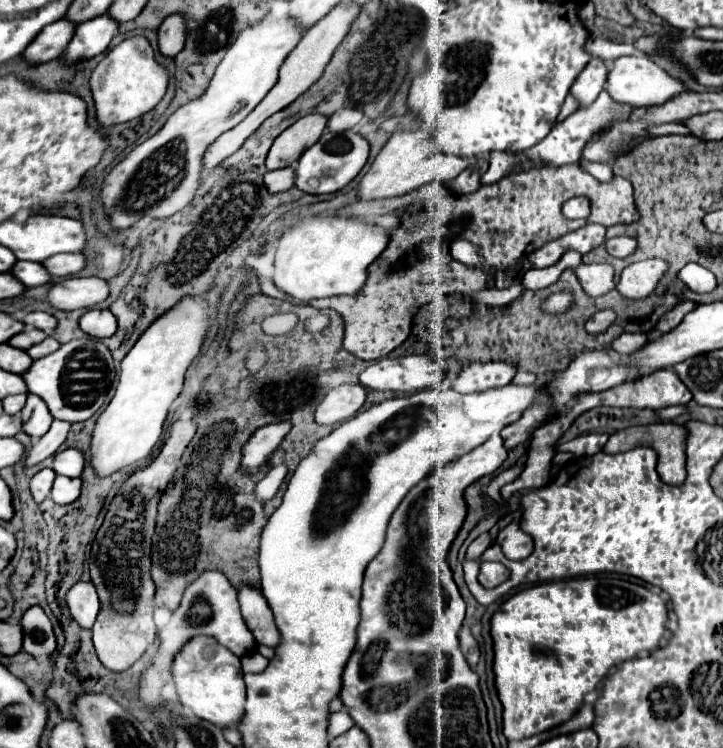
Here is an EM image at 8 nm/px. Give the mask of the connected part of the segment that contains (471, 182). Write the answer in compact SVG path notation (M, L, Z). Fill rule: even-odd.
M468 168L468 170L464 170L462 174L458 174L454 180L450 180L446 186L452 190L452 192L474 192L474 190L478 190L480 188L480 174L476 172L476 170L472 170L472 168Z

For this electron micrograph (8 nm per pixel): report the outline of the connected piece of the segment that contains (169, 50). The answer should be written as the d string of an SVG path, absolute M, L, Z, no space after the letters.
M170 14L162 22L162 26L158 28L158 46L160 46L160 52L164 56L176 56L184 48L186 36L188 36L186 18L182 14Z

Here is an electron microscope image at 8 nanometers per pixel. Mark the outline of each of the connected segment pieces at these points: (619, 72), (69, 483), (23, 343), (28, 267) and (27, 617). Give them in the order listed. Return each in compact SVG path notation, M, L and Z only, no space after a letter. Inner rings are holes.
M638 54L638 56L622 56L612 62L610 74L608 74L608 92L612 98L624 104L632 106L662 106L674 96L688 92L684 82L676 76L670 76L664 68L654 64L648 56ZM654 94L668 94L668 96L654 96Z
M58 476L52 486L52 500L56 504L72 504L82 492L82 480L80 478L66 478Z
M28 328L28 330L20 332L20 334L16 334L14 338L10 338L10 340L8 340L8 344L10 344L12 348L18 348L18 350L28 350L30 346L34 346L34 344L42 342L44 338L46 338L46 334L44 334L42 330Z
M16 262L16 266L12 268L12 274L26 286L44 286L52 280L50 272L42 266L42 264L34 264L34 262Z
M34 606L22 616L24 630L24 650L32 656L50 656L56 652L56 636L50 618L42 608Z

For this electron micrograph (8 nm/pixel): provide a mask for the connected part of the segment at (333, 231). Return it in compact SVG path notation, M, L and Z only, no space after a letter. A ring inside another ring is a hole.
M338 212L314 216L278 238L276 272L272 280L282 292L300 302L336 294L356 294L364 286L366 268L382 254L388 240L390 232L378 230L366 218L340 216Z

